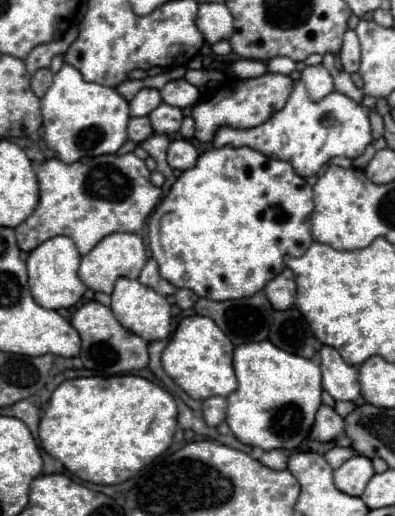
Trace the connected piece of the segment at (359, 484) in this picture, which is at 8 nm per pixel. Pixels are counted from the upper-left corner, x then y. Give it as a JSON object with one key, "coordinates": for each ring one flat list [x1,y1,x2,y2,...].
{"coordinates":[[357,455,349,461,345,461,339,469,335,469,335,487,347,495,359,497,363,489,367,487,369,479,375,475,371,459]]}

